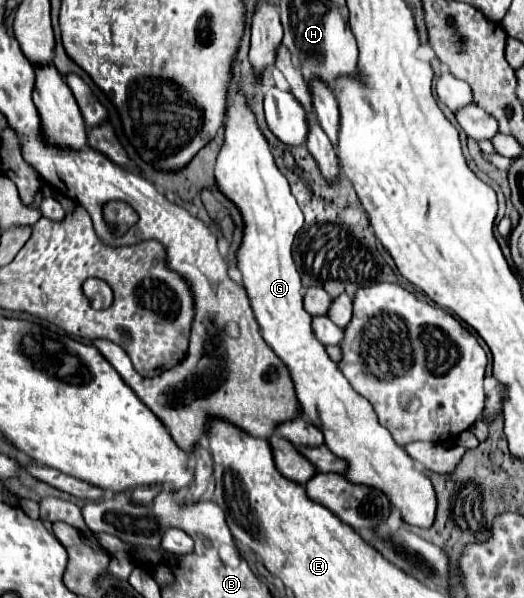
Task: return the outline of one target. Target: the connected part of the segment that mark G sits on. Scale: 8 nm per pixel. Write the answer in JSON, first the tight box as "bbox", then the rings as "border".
{"bbox":[215,81,435,527],"border":[[[237,81],[229,93],[229,111],[225,123],[225,143],[215,165],[219,189],[241,209],[245,237],[239,249],[237,265],[243,273],[245,291],[251,299],[255,319],[267,345],[291,369],[299,403],[307,421],[315,423],[325,435],[325,445],[347,459],[347,477],[355,483],[375,485],[387,497],[401,517],[417,527],[429,527],[435,519],[435,491],[429,477],[405,453],[393,435],[379,423],[373,407],[345,379],[339,365],[327,355],[325,345],[315,337],[311,315],[303,309],[303,285],[293,263],[293,241],[303,227],[303,211],[291,195],[289,183],[277,169],[269,143],[257,127],[255,115],[245,103]]]}

